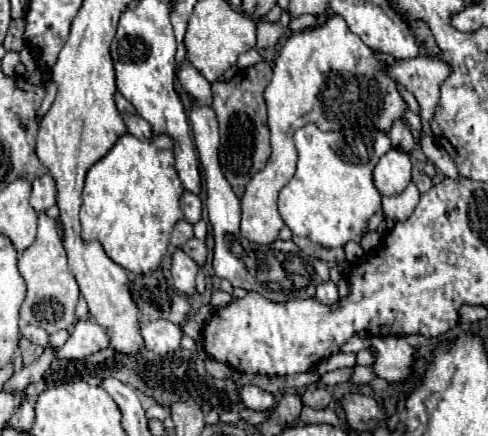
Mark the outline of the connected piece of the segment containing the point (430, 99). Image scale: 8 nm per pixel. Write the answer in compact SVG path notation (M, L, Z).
M419 55L415 59L399 59L393 65L385 67L385 73L399 81L411 91L421 107L419 115L423 121L423 131L429 135L429 119L433 117L435 105L439 101L439 85L449 75L449 65L427 55Z

